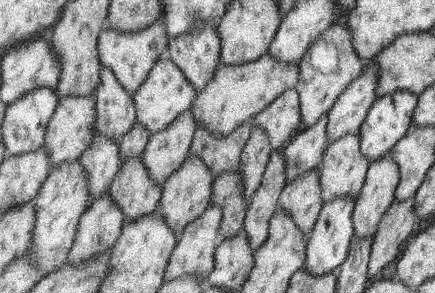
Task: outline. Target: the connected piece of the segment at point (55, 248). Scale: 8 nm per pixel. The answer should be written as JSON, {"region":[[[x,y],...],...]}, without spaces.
{"region":[[[77,159],[73,162],[58,164],[46,178],[42,189],[34,198],[36,208],[36,226],[31,237],[31,247],[27,250],[32,261],[38,266],[40,273],[47,277],[49,273],[58,271],[69,262],[71,248],[77,238],[78,222],[86,212],[87,198],[90,192],[87,188],[87,172]]]}

